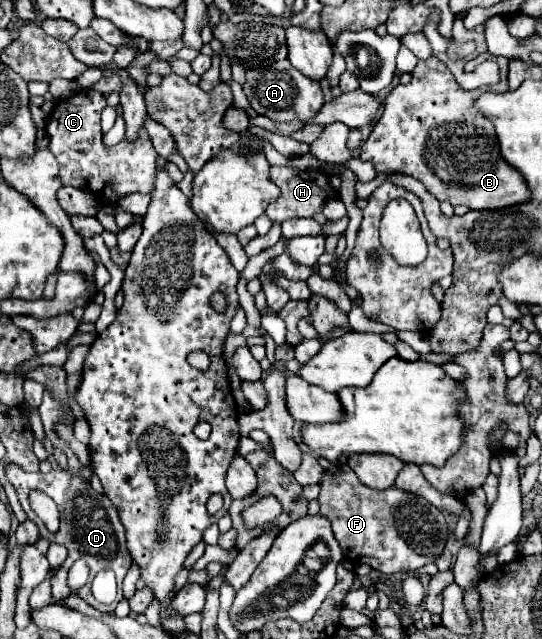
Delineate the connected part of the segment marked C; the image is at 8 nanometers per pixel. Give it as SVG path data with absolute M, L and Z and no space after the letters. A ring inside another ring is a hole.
M81 90L65 102L57 102L55 110L47 118L49 150L59 162L59 176L65 186L87 188L103 198L103 202L117 202L133 192L149 194L155 184L155 160L157 152L147 132L137 138L139 142L121 140L113 148L103 146L100 118L105 108L105 96L95 90ZM129 164L129 166L123 166Z

